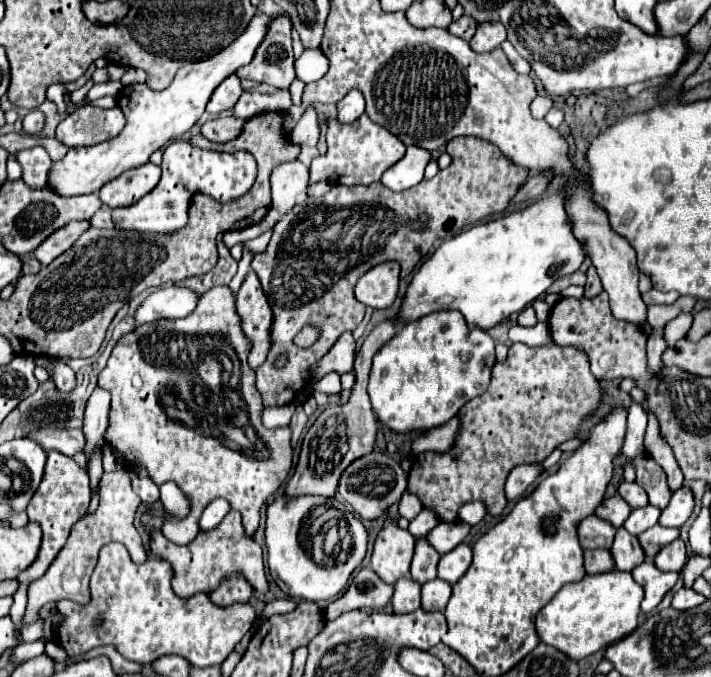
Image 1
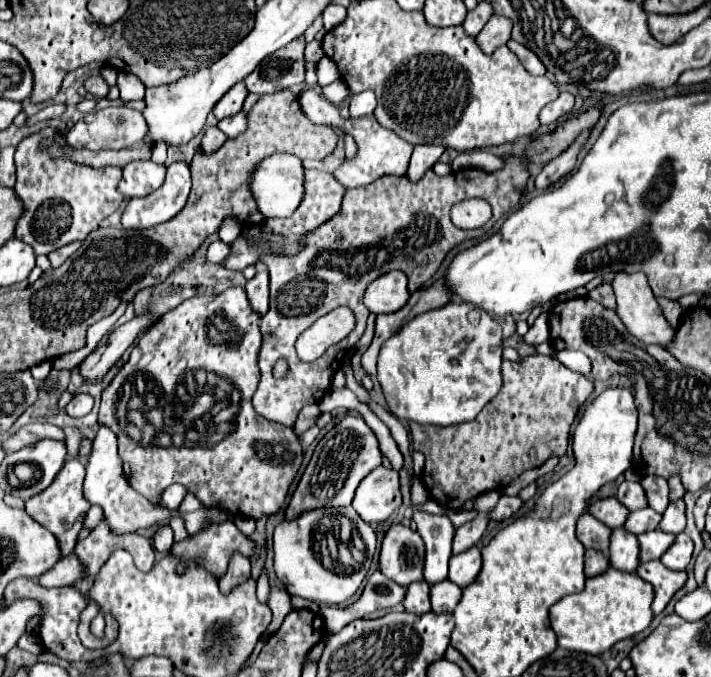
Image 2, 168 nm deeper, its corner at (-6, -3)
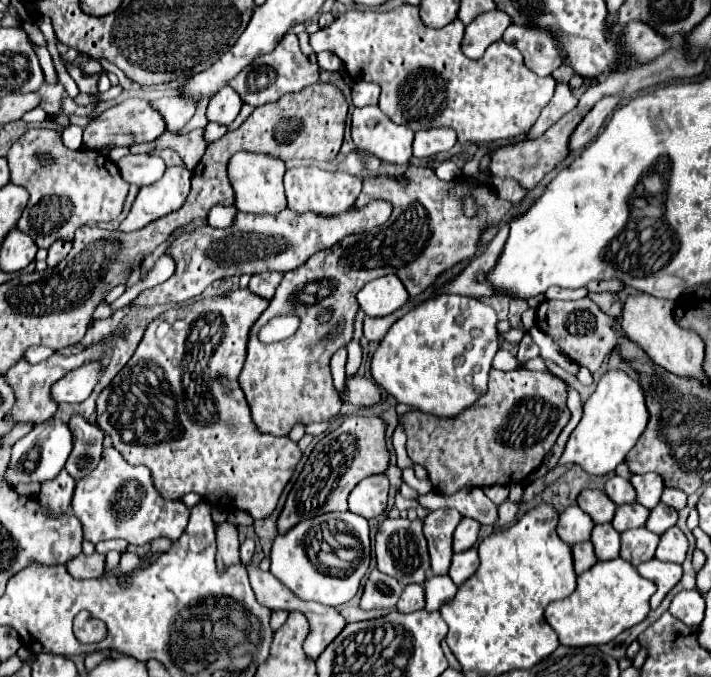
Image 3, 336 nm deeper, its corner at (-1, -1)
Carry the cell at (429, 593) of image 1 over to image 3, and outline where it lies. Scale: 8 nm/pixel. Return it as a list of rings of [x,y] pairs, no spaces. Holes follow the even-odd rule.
[[[429,576],[423,588],[425,588],[425,600],[427,600],[425,610],[427,612],[439,610],[443,604],[453,600],[457,594],[457,586],[453,584],[449,576]]]

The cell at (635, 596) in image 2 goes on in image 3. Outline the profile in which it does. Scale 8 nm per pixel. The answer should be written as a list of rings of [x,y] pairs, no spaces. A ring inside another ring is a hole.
[[[623,558],[617,560],[607,560],[607,562],[597,562],[595,568],[583,572],[577,576],[577,590],[563,598],[555,600],[545,608],[545,620],[551,624],[551,628],[557,632],[559,642],[563,646],[599,646],[611,642],[615,636],[619,636],[623,630],[629,630],[631,626],[643,622],[649,614],[649,598],[655,594],[655,584],[639,576],[639,572],[627,564]]]

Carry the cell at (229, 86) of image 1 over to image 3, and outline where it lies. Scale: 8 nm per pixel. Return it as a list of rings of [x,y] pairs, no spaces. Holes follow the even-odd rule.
[[[227,86],[223,90],[219,90],[211,100],[209,100],[209,106],[207,106],[207,118],[209,122],[219,122],[219,124],[225,124],[229,126],[235,116],[239,114],[241,110],[241,98],[239,94]]]

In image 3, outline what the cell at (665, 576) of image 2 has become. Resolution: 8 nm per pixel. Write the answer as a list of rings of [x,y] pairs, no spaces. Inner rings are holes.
[[[657,558],[639,564],[637,572],[657,586],[657,592],[651,596],[651,608],[653,610],[663,602],[667,592],[681,580],[681,566],[679,564],[661,562]]]

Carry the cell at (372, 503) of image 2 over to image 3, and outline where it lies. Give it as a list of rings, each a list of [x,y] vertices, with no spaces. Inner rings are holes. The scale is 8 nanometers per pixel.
[[[385,474],[367,476],[349,494],[349,510],[367,520],[385,512],[389,492],[389,478]]]

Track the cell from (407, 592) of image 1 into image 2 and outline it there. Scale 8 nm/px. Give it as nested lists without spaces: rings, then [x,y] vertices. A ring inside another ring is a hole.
[[[412,582],[406,590],[406,598],[404,598],[404,608],[410,614],[424,614],[430,612],[430,600],[428,600],[428,592],[430,592],[430,584],[428,582]]]

